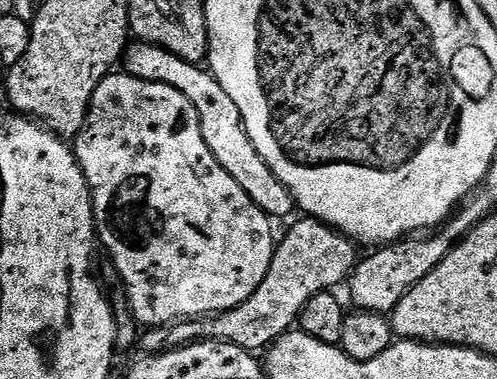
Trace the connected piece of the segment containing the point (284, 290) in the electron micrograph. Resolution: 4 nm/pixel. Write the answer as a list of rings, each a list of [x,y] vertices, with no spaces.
[[[300,218],[300,221],[281,240],[279,237],[272,254],[270,270],[266,274],[266,278],[262,278],[262,286],[258,286],[258,290],[254,290],[254,294],[250,294],[250,298],[246,302],[242,302],[237,308],[217,312],[211,318],[177,320],[175,324],[163,324],[161,328],[147,329],[139,337],[139,347],[141,349],[144,347],[143,351],[151,354],[153,352],[166,352],[170,348],[184,348],[198,340],[221,340],[227,344],[245,348],[246,351],[253,354],[259,353],[259,348],[261,350],[267,349],[276,343],[277,338],[293,331],[294,325],[299,321],[301,314],[304,313],[305,306],[315,296],[323,292],[332,292],[336,290],[339,284],[341,287],[347,281],[352,274],[352,269],[358,263],[356,251],[358,251],[358,248],[353,241],[328,224],[324,224],[321,220]]]

